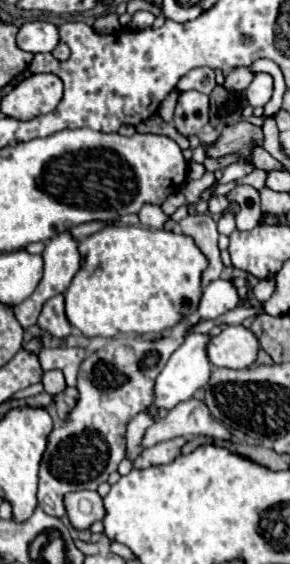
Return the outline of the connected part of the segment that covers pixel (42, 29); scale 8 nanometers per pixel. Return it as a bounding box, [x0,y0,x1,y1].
[18,22,58,52]

